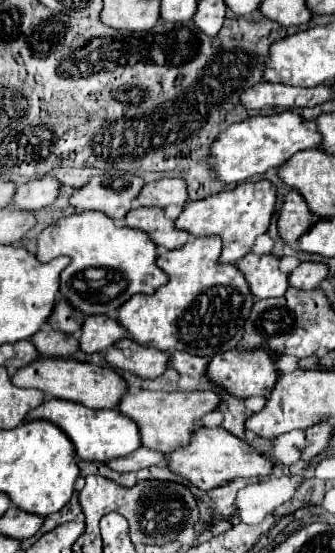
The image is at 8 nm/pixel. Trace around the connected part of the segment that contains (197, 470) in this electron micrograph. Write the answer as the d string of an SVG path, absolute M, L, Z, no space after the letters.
M223 427L195 429L187 447L179 447L165 455L165 465L169 471L181 475L201 491L215 489L225 481L233 481L237 477L265 477L271 475L273 469L273 463L269 459L265 459L259 451L255 451L251 445L237 439Z

